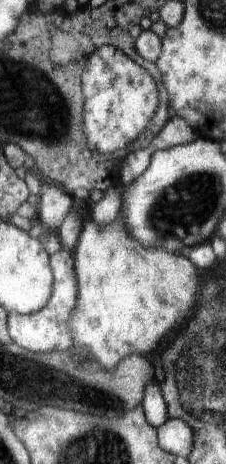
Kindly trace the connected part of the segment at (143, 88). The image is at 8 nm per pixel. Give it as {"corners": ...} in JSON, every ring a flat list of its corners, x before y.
{"corners":[[111,46,100,47,88,63,82,75,83,128,93,152,113,154,126,150,148,129,159,107,159,83,139,62]]}

